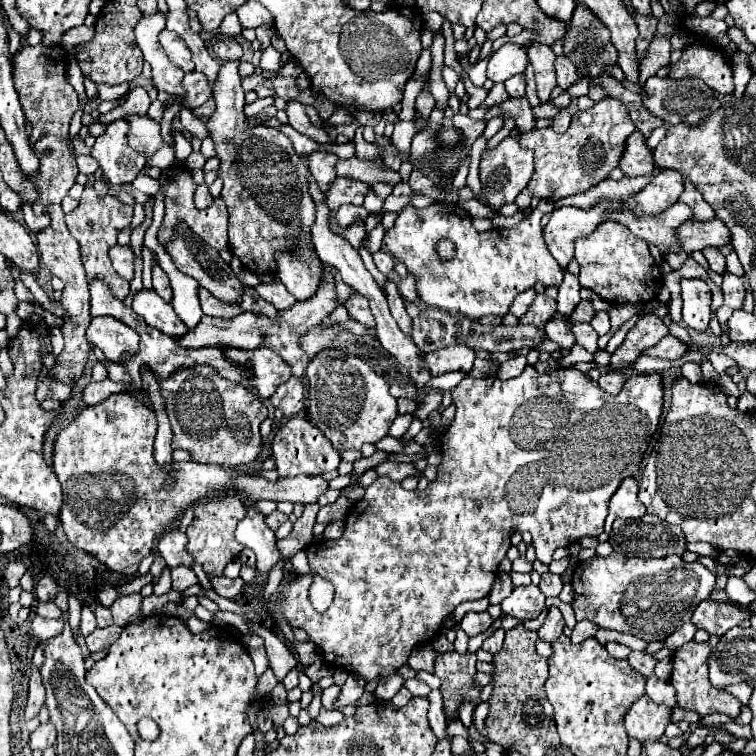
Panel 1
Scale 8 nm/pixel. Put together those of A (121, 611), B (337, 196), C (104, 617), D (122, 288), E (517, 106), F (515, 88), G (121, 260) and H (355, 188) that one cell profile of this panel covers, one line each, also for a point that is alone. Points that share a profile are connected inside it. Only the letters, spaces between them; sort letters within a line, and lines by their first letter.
A
B H
C
D
E
F
G

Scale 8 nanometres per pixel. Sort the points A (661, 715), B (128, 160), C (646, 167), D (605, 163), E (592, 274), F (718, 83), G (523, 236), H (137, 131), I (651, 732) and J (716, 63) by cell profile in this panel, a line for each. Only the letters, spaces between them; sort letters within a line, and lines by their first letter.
A I
B
C
D
E
F J
G
H

